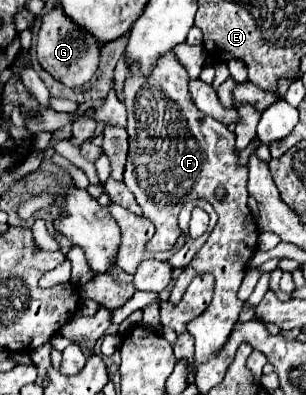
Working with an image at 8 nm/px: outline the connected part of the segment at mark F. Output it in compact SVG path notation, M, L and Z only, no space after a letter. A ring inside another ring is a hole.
M165 55L163 59L159 59L159 67L155 67L155 71L151 71L151 75L147 75L147 77L135 75L131 71L129 79L125 81L125 107L127 107L127 115L129 115L129 119L127 119L129 155L127 155L125 179L123 181L129 187L129 191L135 195L135 199L137 199L139 207L143 209L145 217L151 219L155 229L157 229L151 243L147 245L147 249L149 251L169 251L169 249L175 247L175 243L181 235L181 229L177 225L177 215L187 201L205 199L213 205L213 209L219 215L217 229L211 231L205 247L197 251L193 261L185 267L185 270L176 279L168 298L169 303L177 305L179 299L183 297L185 289L189 287L191 279L197 275L205 275L205 273L215 275L213 301L209 303L209 307L199 317L195 317L187 323L187 331L195 339L195 369L197 369L197 365L203 363L203 359L209 359L209 355L215 355L215 351L219 351L223 347L223 343L227 341L227 337L231 333L231 327L237 323L239 311L243 309L243 303L237 299L237 289L239 289L239 285L245 277L247 263L249 263L249 259L255 253L257 243L259 243L259 227L257 227L257 221L247 207L247 197L249 197L249 193L247 193L247 167L237 167L239 153L233 149L235 135L223 123L211 119L209 115L201 113L195 107L191 93L189 93L189 75L187 75L185 67L177 61L175 55ZM217 187L223 187L227 191L225 201L215 199Z

